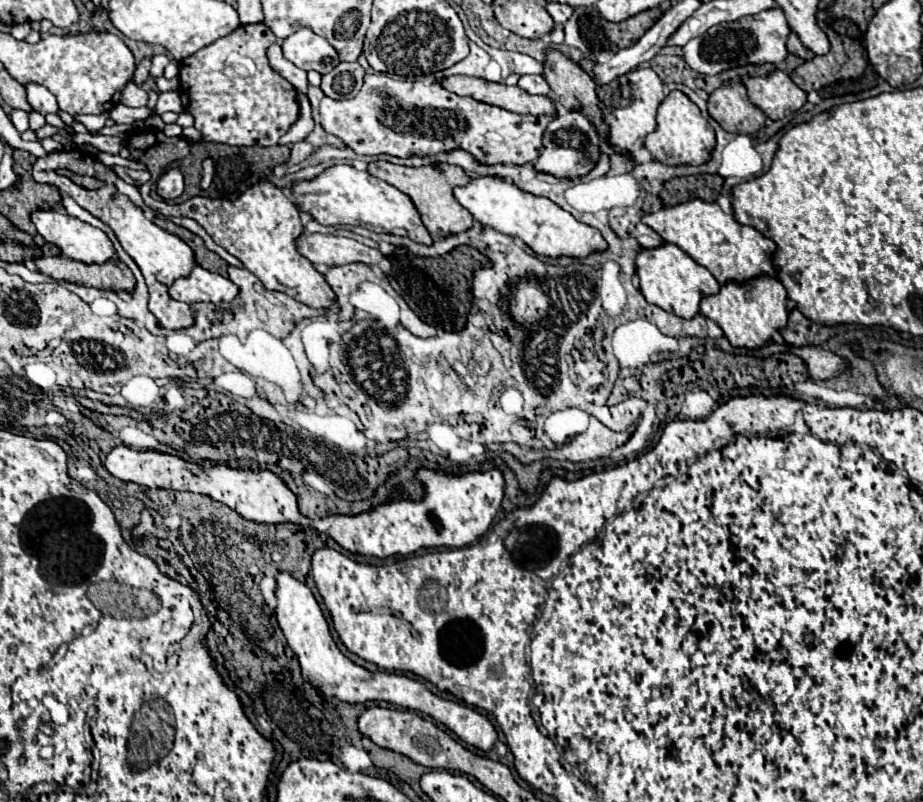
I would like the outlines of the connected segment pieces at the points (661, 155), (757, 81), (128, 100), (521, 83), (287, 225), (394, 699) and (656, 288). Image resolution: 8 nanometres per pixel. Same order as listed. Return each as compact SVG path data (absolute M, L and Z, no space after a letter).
M673 91L659 105L657 131L647 135L645 147L649 149L651 157L663 165L703 165L711 159L711 151L715 149L715 131L687 95Z
M779 69L769 77L747 77L743 79L743 85L747 87L751 103L773 121L783 119L807 103L807 93Z
M133 81L127 83L125 89L123 89L123 93L121 93L121 103L129 105L129 107L143 107L143 105L147 105L147 99L149 99L147 91L143 91Z
M521 75L517 81L517 87L521 87L523 91L527 91L531 95L547 95L549 93L549 85L543 79L543 75Z
M151 183L139 189L145 205L153 211L165 217L191 215L191 219L199 221L215 239L215 243L235 255L251 273L255 273L263 281L267 289L281 291L313 309L329 309L331 305L335 305L335 293L325 277L297 249L297 239L303 233L297 207L285 197L281 189L273 187L271 183L259 183L243 191L243 195L235 201L195 196L180 205L169 205L161 203L161 199L153 199Z
M279 573L275 595L277 595L277 609L275 609L277 623L283 631L283 635L287 637L287 645L293 649L293 653L299 659L303 679L307 683L311 683L313 687L321 689L327 697L337 697L339 701L345 701L345 703L387 701L387 703L393 703L393 705L405 707L405 709L413 709L413 711L431 715L435 721L449 727L461 741L465 741L467 745L473 745L481 751L489 751L495 745L495 741L497 741L495 727L491 725L491 721L485 715L481 715L473 707L445 701L445 699L433 695L423 683L409 679L405 675L387 673L387 671L371 673L371 671L355 665L351 659L347 659L339 651L335 641L331 639L331 631L329 631L329 625L321 613L321 607L305 583L291 579L291 575L287 575L287 573Z
M665 243L659 249L643 249L637 257L637 275L641 281L641 293L647 303L653 303L673 315L691 319L699 313L699 305L707 295L719 293L717 279L699 263L695 263L685 251L673 243Z

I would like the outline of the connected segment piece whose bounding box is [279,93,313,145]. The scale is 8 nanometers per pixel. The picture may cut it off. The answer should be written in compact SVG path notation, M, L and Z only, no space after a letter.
M299 93L299 119L289 127L289 131L279 139L281 145L291 145L291 143L297 143L297 141L303 141L311 131L313 131L313 119L311 119L311 105L309 105L309 99Z

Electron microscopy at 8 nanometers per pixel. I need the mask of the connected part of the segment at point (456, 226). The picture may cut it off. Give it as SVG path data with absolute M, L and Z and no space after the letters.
M375 161L369 163L369 173L377 179L383 179L385 183L397 187L399 191L403 191L405 195L409 195L413 199L413 203L417 205L423 225L429 229L431 235L439 235L439 237L449 237L449 235L459 235L471 229L473 225L473 217L471 213L461 207L457 203L457 199L453 197L453 189L455 187L463 187L471 181L471 177L455 165L425 165L425 167L403 167L403 165L393 165L389 161Z

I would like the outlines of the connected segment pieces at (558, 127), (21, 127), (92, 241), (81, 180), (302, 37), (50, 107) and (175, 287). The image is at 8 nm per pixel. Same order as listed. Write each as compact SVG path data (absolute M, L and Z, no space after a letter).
M563 111L547 125L543 133L543 149L533 163L533 169L535 173L549 175L559 181L579 179L585 177L597 165L599 155L601 155L599 133L595 131L595 127L591 127L591 123L587 123L587 119L579 115L579 111L571 111L571 113Z
M11 111L11 121L13 121L13 125L15 125L15 129L19 131L19 133L23 133L23 131L27 131L29 129L29 115L25 113L25 111Z
M57 209L57 211L35 211L35 215L31 215L31 221L37 227L39 235L47 243L59 247L61 253L65 257L73 259L73 261L81 261L81 263L87 263L87 265L89 263L101 265L101 263L107 263L107 261L111 261L115 257L115 247L113 247L111 239L103 231L79 221L77 217L67 215L63 209Z
M58 170L58 174L70 178L74 183L81 185L89 190L98 189L99 187L102 187L105 184L104 182L99 181L93 177L80 176L69 170Z
M299 29L295 35L287 37L281 47L285 59L303 71L315 69L325 75L341 63L337 51L329 45L329 41L307 29Z
M33 83L31 87L25 87L25 89L27 89L27 99L35 111L39 111L41 115L59 113L57 99L55 95L51 95L51 91L47 91L47 87L39 87Z
M195 267L191 277L177 279L169 287L169 295L183 303L229 303L239 295L239 287L221 277L219 273L211 273L203 267Z

